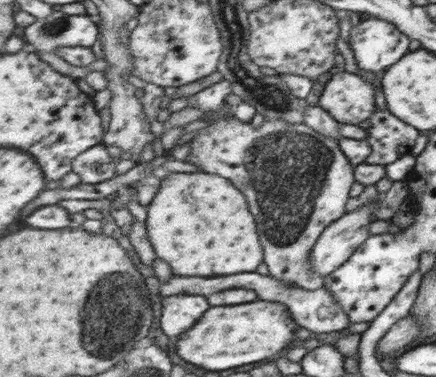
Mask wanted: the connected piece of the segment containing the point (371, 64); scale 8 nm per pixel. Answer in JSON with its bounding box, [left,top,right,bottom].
[350,16,410,75]

